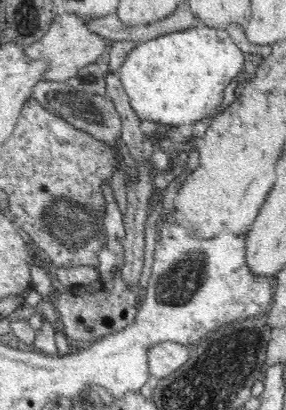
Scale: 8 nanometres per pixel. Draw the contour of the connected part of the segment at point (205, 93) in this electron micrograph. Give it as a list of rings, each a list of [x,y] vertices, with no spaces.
[[[206,25],[137,42],[126,56],[117,74],[137,117],[166,127],[181,127],[214,115],[225,88],[244,69],[243,53],[228,32]]]

